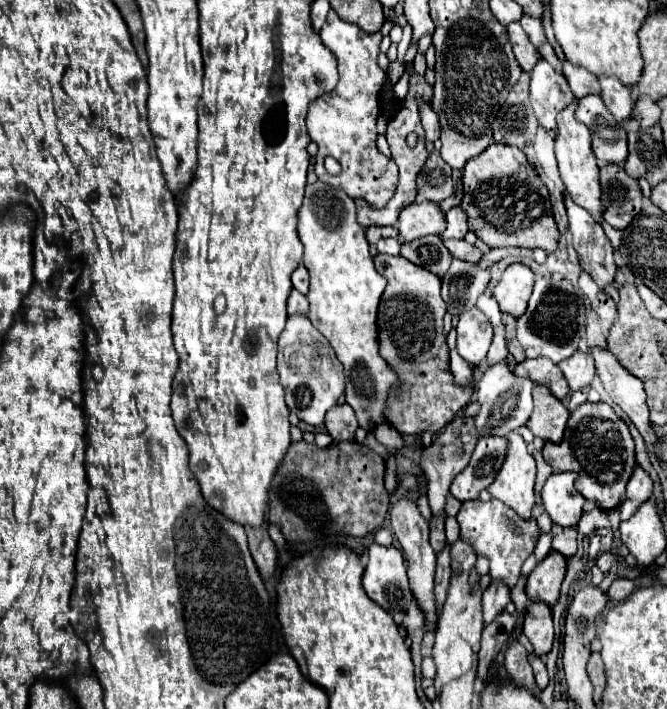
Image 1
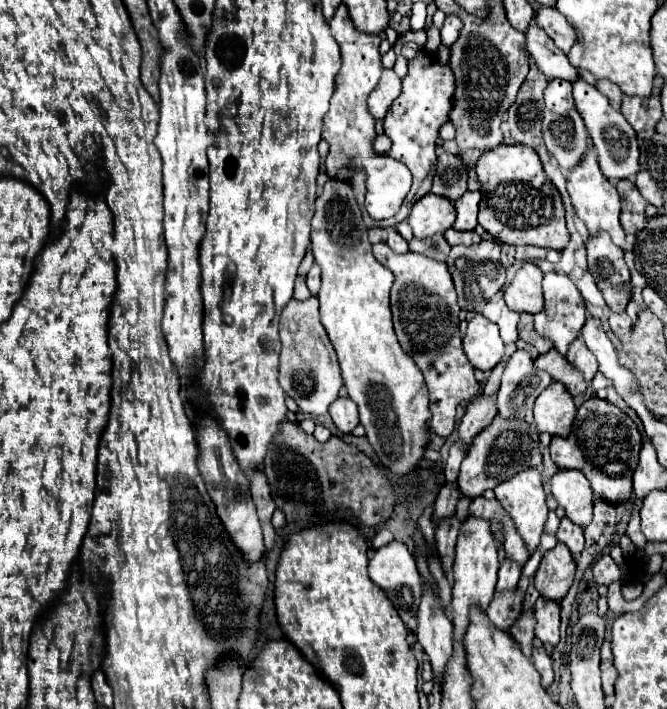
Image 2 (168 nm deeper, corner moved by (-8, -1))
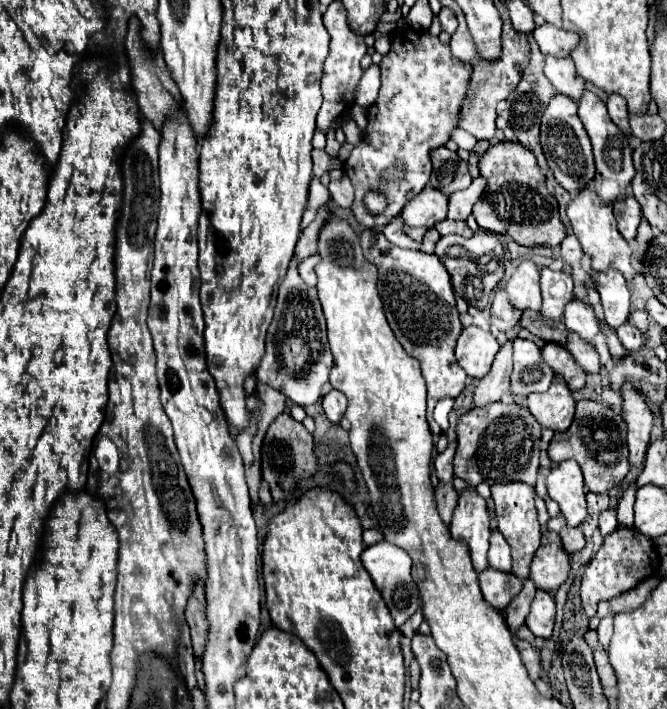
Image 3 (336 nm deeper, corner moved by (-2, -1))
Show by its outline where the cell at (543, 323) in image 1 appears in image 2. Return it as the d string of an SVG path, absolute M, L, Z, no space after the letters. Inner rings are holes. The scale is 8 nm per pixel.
M550 272L544 276L544 300L546 300L544 310L534 314L534 330L540 336L544 336L546 340L550 340L552 348L564 356L568 346L572 344L572 340L576 340L580 336L580 332L586 324L584 298L568 276L560 276L556 272Z

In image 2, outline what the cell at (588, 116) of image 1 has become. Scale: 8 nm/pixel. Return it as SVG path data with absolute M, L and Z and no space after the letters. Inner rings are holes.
M579 78L572 83L573 98L576 100L576 108L580 116L584 118L584 124L588 128L588 134L596 146L598 152L598 162L608 180L622 180L628 176L634 176L638 172L638 142L636 142L636 132L630 128L626 118L622 116L620 110L614 110L606 96L602 96L594 86L586 84Z

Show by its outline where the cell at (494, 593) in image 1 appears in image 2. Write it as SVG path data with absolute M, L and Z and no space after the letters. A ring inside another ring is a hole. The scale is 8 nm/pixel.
M504 560L504 564L498 570L498 584L496 584L496 592L510 592L516 588L518 580L520 580L520 572L522 568L512 562L512 560Z

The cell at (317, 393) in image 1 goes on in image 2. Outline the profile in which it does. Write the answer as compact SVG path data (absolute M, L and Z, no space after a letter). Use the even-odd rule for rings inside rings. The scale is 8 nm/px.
M316 298L304 302L290 300L290 304L286 304L286 308L280 314L280 340L282 340L282 354L280 354L278 380L286 396L290 396L300 406L300 410L310 416L326 414L330 404L338 398L344 380L340 374L334 346L324 326L320 324Z

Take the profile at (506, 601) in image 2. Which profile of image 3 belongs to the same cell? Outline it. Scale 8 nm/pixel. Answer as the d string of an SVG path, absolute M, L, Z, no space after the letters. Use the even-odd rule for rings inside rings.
M490 566L484 572L480 572L478 578L480 578L480 590L484 594L484 600L494 608L506 608L522 588L522 580L502 570L496 572Z

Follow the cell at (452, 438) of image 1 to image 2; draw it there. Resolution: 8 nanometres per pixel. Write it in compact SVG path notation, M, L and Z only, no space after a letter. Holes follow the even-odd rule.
M478 396L468 404L466 414L458 424L458 440L464 442L466 450L470 450L470 446L472 446L474 438L478 436L478 432L482 432L486 426L492 424L492 420L496 416L494 398L496 396L490 396L490 398Z

